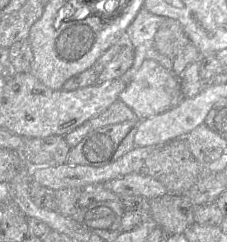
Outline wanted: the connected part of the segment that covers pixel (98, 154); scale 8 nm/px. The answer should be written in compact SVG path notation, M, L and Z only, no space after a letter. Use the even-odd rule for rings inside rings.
M124 121L90 131L76 146L71 147L66 162L71 165L105 166L113 163L135 147L134 137L139 121Z

